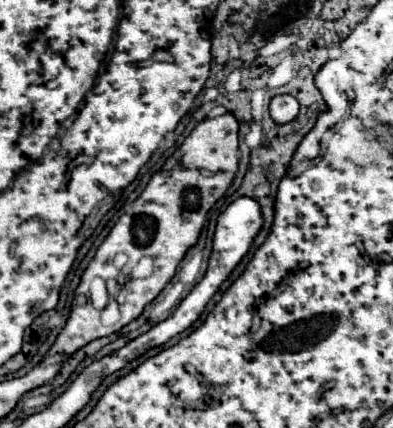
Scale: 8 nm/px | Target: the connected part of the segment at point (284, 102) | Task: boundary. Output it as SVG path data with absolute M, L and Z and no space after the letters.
M290 94L277 95L270 102L270 116L276 124L292 122L298 116L298 100Z

